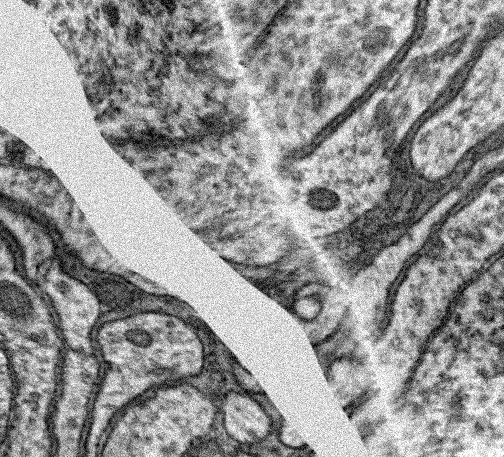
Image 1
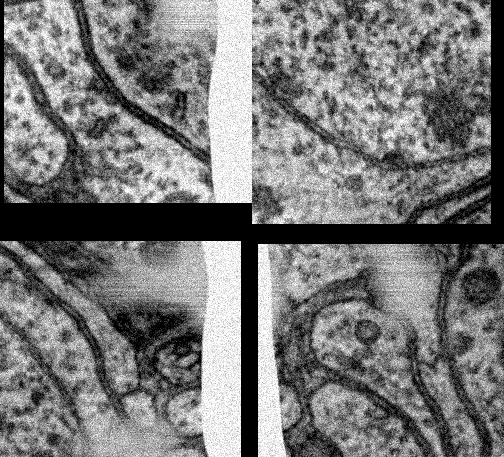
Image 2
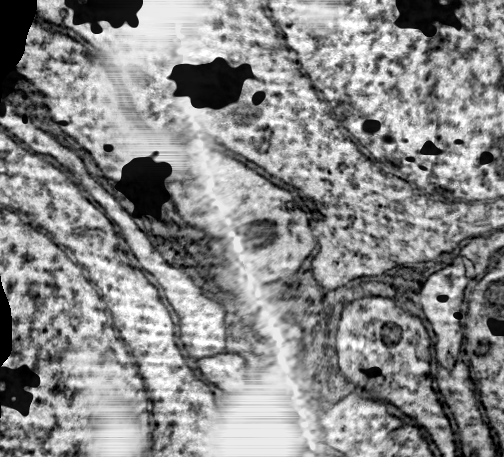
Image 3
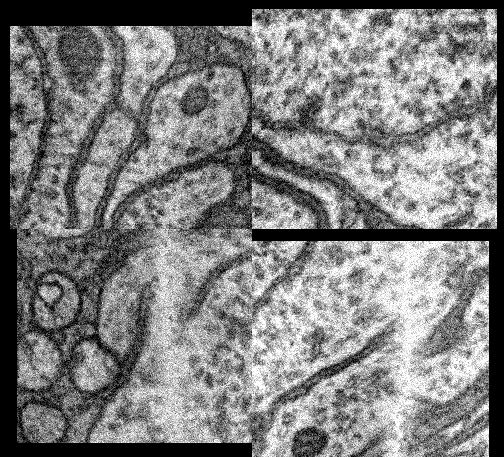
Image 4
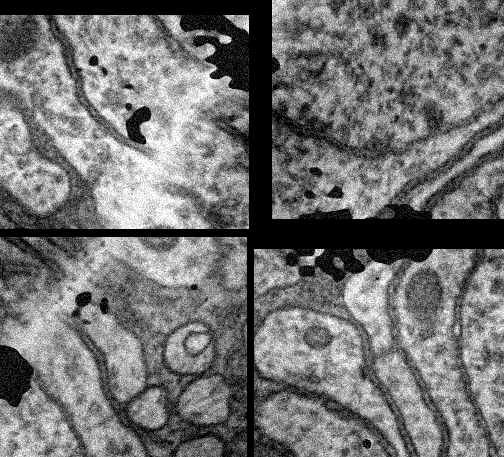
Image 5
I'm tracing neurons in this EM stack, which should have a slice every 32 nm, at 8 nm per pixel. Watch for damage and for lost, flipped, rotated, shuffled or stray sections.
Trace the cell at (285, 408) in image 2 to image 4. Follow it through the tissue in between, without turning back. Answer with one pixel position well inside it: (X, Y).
(38, 363)

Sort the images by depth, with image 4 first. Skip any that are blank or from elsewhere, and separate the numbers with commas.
4, 5, 1, 3, 2

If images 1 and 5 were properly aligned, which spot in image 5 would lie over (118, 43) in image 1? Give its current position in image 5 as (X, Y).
(396, 53)

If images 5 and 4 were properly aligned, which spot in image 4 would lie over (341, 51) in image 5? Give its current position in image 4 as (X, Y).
(431, 27)

